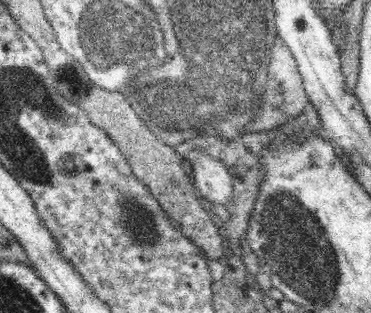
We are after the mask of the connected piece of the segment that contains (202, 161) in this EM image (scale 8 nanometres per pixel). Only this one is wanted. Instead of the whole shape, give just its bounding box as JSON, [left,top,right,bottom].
[189,151,233,207]

